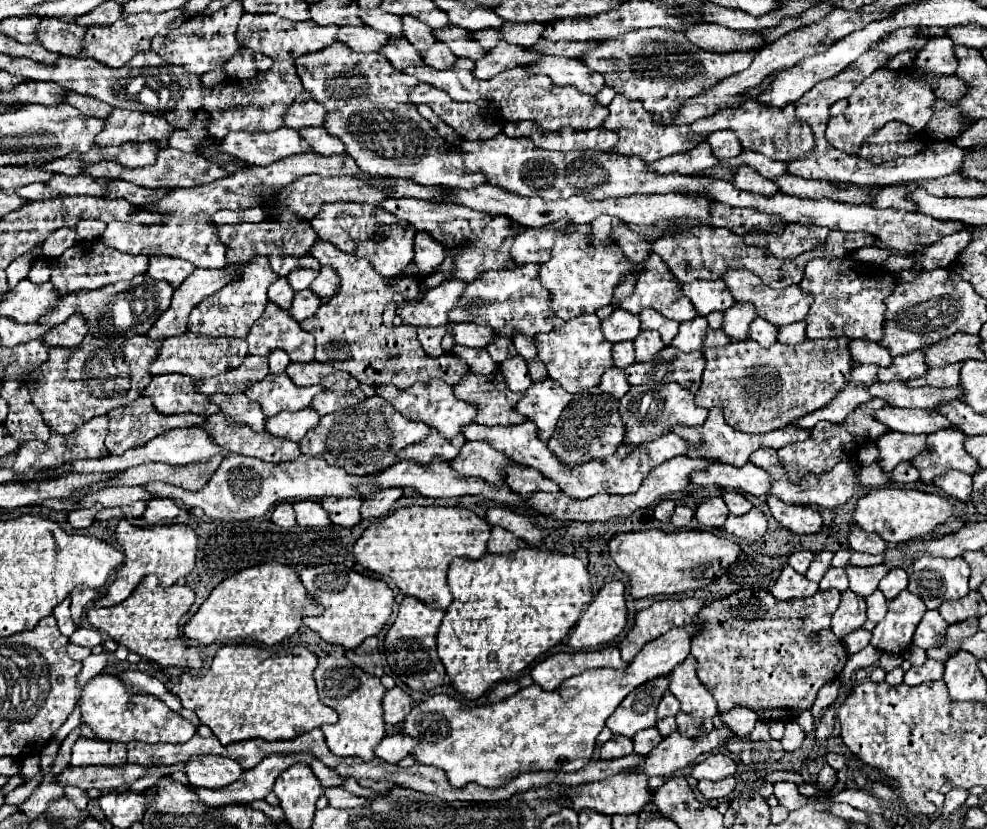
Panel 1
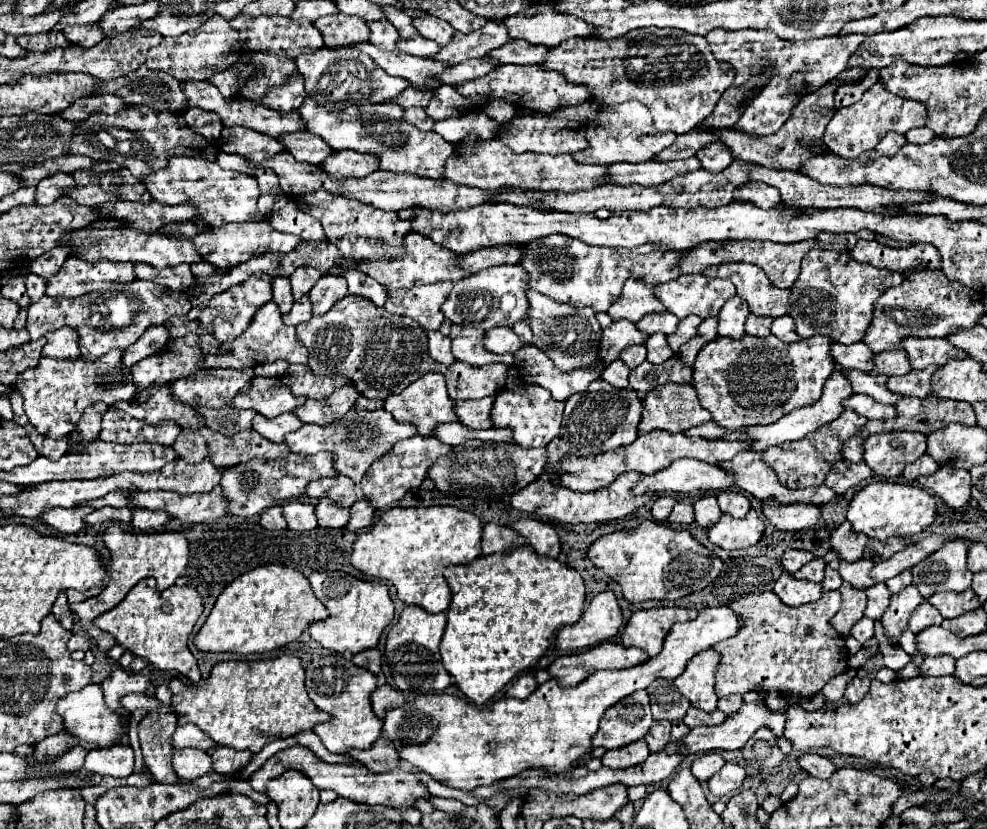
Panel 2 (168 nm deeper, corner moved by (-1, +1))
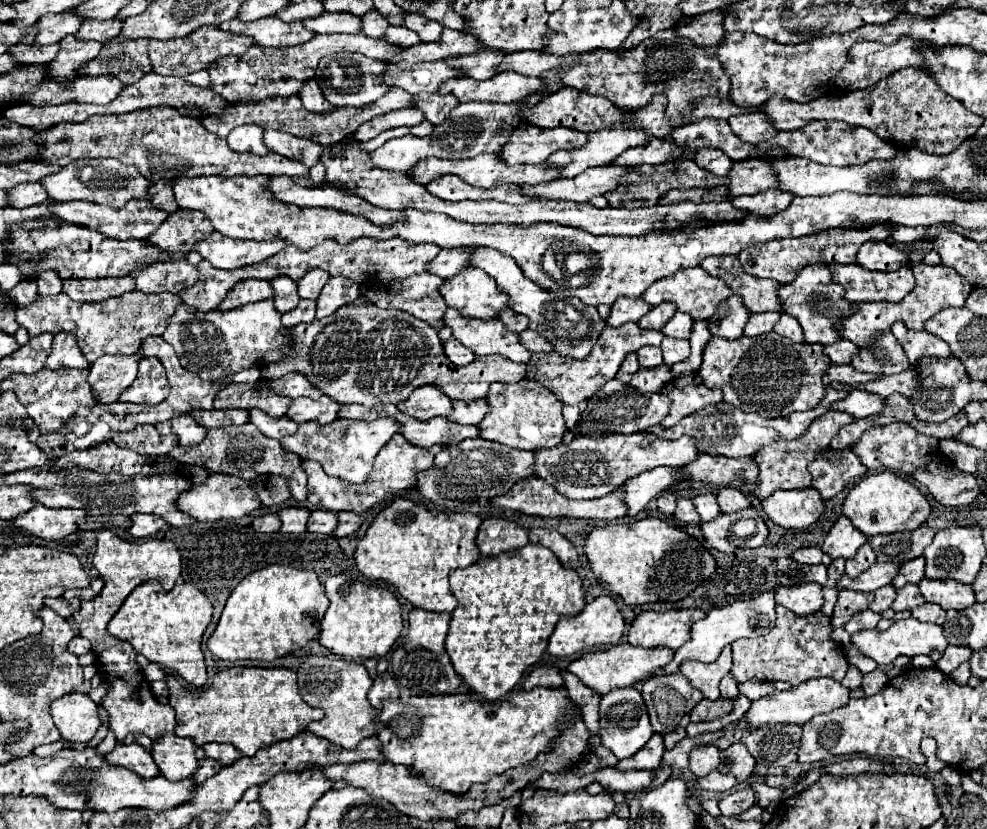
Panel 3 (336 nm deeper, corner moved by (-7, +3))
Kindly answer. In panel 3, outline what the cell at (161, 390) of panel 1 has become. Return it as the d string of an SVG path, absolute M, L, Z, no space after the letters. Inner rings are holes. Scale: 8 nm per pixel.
M191 414L175 416L173 420L169 420L169 424L171 424L171 432L177 434L181 446L197 446L207 434L207 428L199 426Z

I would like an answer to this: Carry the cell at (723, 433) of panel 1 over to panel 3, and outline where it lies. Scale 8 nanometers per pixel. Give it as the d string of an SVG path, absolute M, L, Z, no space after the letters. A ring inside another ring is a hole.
M617 434L607 436L603 440L593 440L587 436L575 436L569 444L559 444L557 448L541 448L535 450L535 472L539 478L547 480L567 498L573 500L589 500L589 498L601 498L609 492L613 492L617 486L621 486L625 480L645 472L653 470L657 466L687 466L693 462L697 452L697 442L689 436L681 436L677 440L651 440L647 446L643 446L643 440L649 434Z

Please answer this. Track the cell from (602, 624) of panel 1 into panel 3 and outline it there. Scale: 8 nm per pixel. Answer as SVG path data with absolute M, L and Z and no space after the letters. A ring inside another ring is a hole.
M599 596L591 604L587 604L581 614L573 616L573 618L565 616L557 622L555 632L549 638L547 650L551 656L565 658L565 656L577 654L577 652L593 650L593 648L603 646L603 644L617 644L619 638L623 636L623 630L625 630L625 620L617 608L617 602L611 596Z

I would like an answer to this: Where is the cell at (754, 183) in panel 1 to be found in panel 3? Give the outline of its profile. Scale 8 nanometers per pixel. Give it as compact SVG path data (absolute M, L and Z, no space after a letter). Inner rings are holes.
M769 188L769 192L759 192L757 196L737 196L737 200L731 200L731 204L735 208L745 208L747 212L753 212L759 216L769 216L785 210L791 200L793 200L793 194Z

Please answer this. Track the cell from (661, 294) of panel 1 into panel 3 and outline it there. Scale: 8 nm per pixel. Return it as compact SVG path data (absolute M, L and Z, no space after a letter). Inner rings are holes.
M621 296L611 306L611 316L609 316L607 324L609 326L621 326L625 322L639 322L639 318L645 316L651 308L653 306L651 304L645 304L645 300L641 300L641 298Z

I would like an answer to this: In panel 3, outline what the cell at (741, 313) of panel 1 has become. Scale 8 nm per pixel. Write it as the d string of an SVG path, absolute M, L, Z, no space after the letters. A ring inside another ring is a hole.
M731 296L723 304L719 304L717 312L707 322L713 336L733 340L733 338L741 338L745 324L749 322L749 316L751 312L741 304L741 298Z

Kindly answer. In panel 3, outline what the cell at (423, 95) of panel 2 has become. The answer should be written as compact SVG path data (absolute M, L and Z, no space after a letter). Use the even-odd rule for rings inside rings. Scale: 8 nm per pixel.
M393 88L389 94L385 94L383 98L375 100L373 104L367 104L367 106L361 106L361 108L335 108L327 114L313 114L313 112L307 112L299 100L299 96L289 96L289 98L269 98L269 100L263 100L263 102L247 102L247 104L233 104L231 108L227 108L225 112L217 114L217 116L203 116L201 118L201 124L217 134L219 138L227 138L227 134L241 126L241 124L257 124L261 128L275 128L275 130L283 130L283 132L289 132L289 134L295 134L295 136L303 136L303 138L309 138L309 140L315 140L315 142L321 142L321 144L337 144L339 140L343 140L345 136L353 134L363 122L375 118L375 116L381 116L381 114L387 114L391 110L399 110L399 108L405 108L405 106L411 106L413 104L413 94L401 90L401 88Z

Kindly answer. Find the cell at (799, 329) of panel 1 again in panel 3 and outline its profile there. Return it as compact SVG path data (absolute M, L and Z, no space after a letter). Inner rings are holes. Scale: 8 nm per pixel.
M781 314L779 322L775 324L773 328L779 336L785 336L793 342L803 342L803 332L801 332L801 326L797 324L797 318L789 316L789 314Z

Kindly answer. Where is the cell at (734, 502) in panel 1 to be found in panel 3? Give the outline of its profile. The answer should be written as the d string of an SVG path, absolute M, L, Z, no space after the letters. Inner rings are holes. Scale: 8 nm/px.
M721 488L717 494L717 502L719 502L721 512L739 512L751 506L747 494L741 492L739 488Z

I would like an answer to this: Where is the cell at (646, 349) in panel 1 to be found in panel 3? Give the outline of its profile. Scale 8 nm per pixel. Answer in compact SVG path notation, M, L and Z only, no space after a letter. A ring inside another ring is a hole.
M665 336L661 342L661 350L663 350L663 364L673 366L689 356L689 340L673 340Z

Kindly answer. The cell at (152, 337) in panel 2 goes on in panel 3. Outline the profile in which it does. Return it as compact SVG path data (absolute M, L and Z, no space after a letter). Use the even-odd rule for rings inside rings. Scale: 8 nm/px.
M139 354L133 356L101 356L91 364L89 384L99 402L111 404L119 398L119 392L125 390L137 376Z

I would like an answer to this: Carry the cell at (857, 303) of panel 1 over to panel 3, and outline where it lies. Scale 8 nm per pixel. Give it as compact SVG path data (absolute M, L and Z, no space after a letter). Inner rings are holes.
M809 264L805 266L799 274L797 280L793 280L793 284L785 284L779 290L783 308L789 316L795 316L803 328L805 334L805 342L809 344L833 344L837 340L841 340L841 332L839 328L835 328L845 316L851 316L853 312L857 312L859 304L849 304L849 300L845 300L845 288L841 288L841 284L833 282L833 276L829 272L829 264Z

